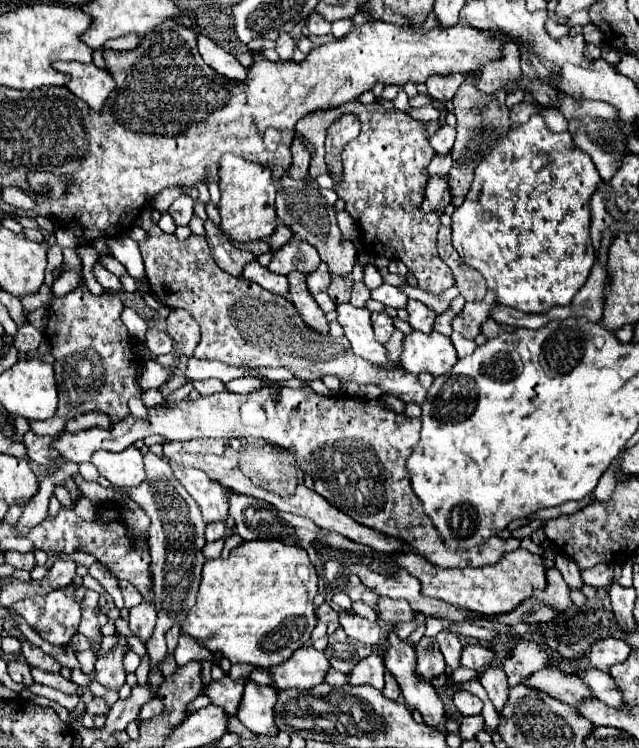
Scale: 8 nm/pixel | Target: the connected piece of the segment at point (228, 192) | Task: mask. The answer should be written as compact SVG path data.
M223 154L219 162L219 214L221 214L221 230L235 242L251 242L263 240L273 234L277 226L275 214L275 182L271 170L249 162L245 158Z

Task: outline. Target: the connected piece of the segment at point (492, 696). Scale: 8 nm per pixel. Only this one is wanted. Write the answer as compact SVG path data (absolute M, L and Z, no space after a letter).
M489 668L481 674L479 682L483 684L483 688L489 694L489 700L493 702L495 710L501 712L505 708L505 702L509 698L509 686L507 686L507 678L505 672L501 668Z

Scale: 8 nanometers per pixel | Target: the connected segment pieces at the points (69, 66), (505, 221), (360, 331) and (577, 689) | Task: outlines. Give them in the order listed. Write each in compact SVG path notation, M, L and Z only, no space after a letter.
M55 62L53 68L71 76L67 88L77 98L85 100L95 112L101 110L101 106L105 104L107 96L115 88L115 82L109 76L109 72L103 70L103 68L97 68L93 62L91 64L81 64L81 62Z
M533 114L529 118L529 122L517 126L517 128L511 128L509 134L501 136L495 142L495 146L491 148L491 152L477 164L475 176L471 182L471 190L465 196L463 204L459 208L455 208L455 212L453 212L453 226L451 226L453 246L467 266L473 266L475 270L479 270L485 276L489 290L493 290L497 294L497 300L503 306L511 306L521 312L547 312L553 306L569 306L571 298L587 282L591 268L595 264L595 252L593 252L591 238L589 238L589 224L591 224L589 200L595 194L595 190L599 188L599 184L601 184L601 176L597 174L597 168L593 166L593 162L589 162L589 156L583 150L577 150L577 146L573 146L571 134L569 132L551 132L547 128L545 120L539 114Z
M337 304L337 322L343 328L347 340L351 342L351 348L357 356L391 368L397 364L391 364L387 360L385 348L374 338L374 330L371 328L371 314L367 308L355 308L353 304Z
M557 668L539 670L539 672L531 674L529 678L521 680L521 684L529 686L529 688L537 688L539 692L545 692L569 706L577 706L581 700L591 698L591 690L585 682L581 682L573 674L563 674Z

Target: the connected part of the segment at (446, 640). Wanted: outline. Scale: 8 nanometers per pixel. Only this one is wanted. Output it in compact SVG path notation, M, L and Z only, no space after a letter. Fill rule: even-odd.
M443 630L443 632L437 634L437 642L439 642L439 648L441 648L443 656L445 656L447 668L457 670L461 666L461 650L463 650L459 638L453 632Z

